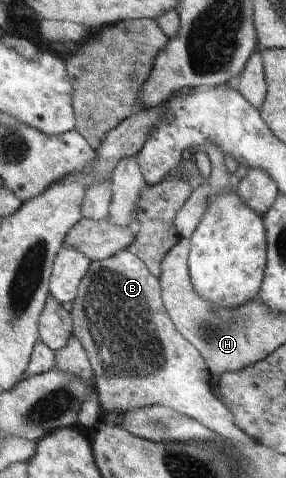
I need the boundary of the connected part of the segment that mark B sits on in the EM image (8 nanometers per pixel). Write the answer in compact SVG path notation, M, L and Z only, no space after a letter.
M121 249L109 258L91 261L72 303L72 334L85 349L89 364L94 370L92 383L105 413L123 413L137 407L163 405L181 416L200 422L226 440L246 445L257 443L235 424L233 413L212 393L212 386L209 384L211 373L205 359L175 328L162 299L160 279L149 272L140 258L127 249Z

